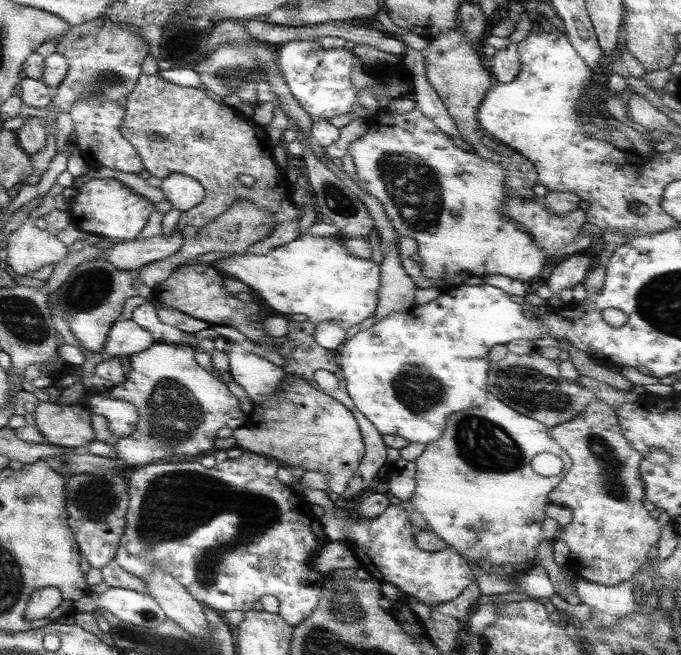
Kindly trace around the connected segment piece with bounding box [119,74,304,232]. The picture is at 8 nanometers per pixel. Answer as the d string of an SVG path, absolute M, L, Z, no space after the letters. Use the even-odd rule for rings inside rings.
M141 74L140 78L135 84L135 87L133 88L133 91L125 99L127 100L126 110L121 125L119 126L119 131L120 134L137 151L138 157L140 157L142 161L143 175L152 175L156 176L156 178L162 179L166 178L169 174L184 174L186 176L190 176L190 178L194 178L194 180L197 180L204 187L204 200L198 206L194 206L194 208L190 208L190 210L186 210L186 212L181 213L178 224L175 226L175 228L177 230L180 230L180 232L185 226L188 226L188 224L194 226L196 230L202 230L207 224L210 224L221 214L224 214L237 200L243 200L243 198L247 198L247 200L249 200L254 206L257 206L262 210L267 210L267 212L271 214L272 231L283 222L294 222L295 220L299 220L304 214L302 206L298 206L293 202L293 176L290 174L289 171L283 171L281 173L280 171L278 171L276 164L274 164L273 149L275 148L275 145L270 142L270 139L266 134L265 127L256 123L254 120L252 120L252 118L246 117L241 111L236 108L236 106L231 101L221 104L220 102L216 102L216 100L210 98L210 96L204 93L202 89L176 85L174 83L170 83L168 80L163 79L156 74ZM240 174L250 174L250 176L253 176L254 180L256 180L255 185L252 188L244 187L244 185L242 185L240 181L238 181L238 176L240 176Z

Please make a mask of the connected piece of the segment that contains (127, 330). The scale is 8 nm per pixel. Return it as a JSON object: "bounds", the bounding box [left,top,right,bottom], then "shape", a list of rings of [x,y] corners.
{"bounds":[103,318,156,358],"shape":[[[120,318],[110,328],[103,355],[107,358],[130,356],[147,350],[156,342],[152,335],[132,319]]]}

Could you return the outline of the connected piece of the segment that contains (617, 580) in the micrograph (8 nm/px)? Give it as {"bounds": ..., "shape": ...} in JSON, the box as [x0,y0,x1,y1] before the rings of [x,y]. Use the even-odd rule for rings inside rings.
{"bounds":[548,396,661,587],"shape":[[[598,396],[582,411],[582,415],[550,429],[550,436],[571,458],[569,471],[548,496],[550,504],[572,510],[572,520],[560,529],[560,539],[570,549],[569,562],[579,577],[596,584],[611,587],[630,580],[640,568],[648,564],[648,552],[652,546],[656,546],[661,537],[658,521],[650,517],[649,511],[643,504],[645,484],[642,483],[639,464],[644,457],[634,450],[622,435],[615,408]]]}

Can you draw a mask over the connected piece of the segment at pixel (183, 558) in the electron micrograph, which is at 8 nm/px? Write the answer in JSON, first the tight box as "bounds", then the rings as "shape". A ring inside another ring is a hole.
{"bounds":[113,454,331,628],"shape":[[[244,454],[244,456],[239,456],[235,459],[227,459],[220,464],[216,463],[212,468],[206,468],[201,463],[194,462],[193,459],[186,459],[178,463],[152,464],[152,466],[140,466],[131,469],[127,473],[130,502],[125,514],[126,526],[113,559],[116,560],[120,568],[134,576],[140,577],[142,580],[154,567],[163,568],[182,586],[185,586],[198,602],[222,614],[229,610],[242,610],[242,612],[246,613],[253,609],[252,606],[260,600],[261,596],[275,596],[279,600],[277,615],[293,628],[300,625],[300,622],[310,616],[310,613],[317,605],[323,582],[331,573],[318,572],[311,566],[311,558],[328,540],[323,533],[319,516],[311,509],[308,500],[304,498],[303,494],[294,492],[292,488],[276,479],[277,470],[282,466],[276,460],[275,458],[264,458],[264,456],[258,456],[258,454]]]}

